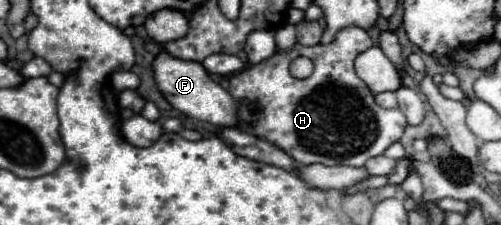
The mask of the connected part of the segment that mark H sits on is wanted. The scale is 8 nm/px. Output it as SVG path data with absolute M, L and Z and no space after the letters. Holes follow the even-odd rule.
M344 28L338 32L332 44L300 46L290 52L276 52L260 64L246 66L230 78L228 92L238 102L252 100L262 106L262 112L250 112L242 108L240 122L250 124L246 130L264 138L286 154L290 154L300 166L324 164L324 166L364 166L372 156L384 154L384 150L400 140L406 118L400 110L386 110L374 102L368 86L356 76L354 60L360 52L372 48L368 32L362 28ZM306 56L314 62L312 76L298 80L290 76L288 66L294 58Z

